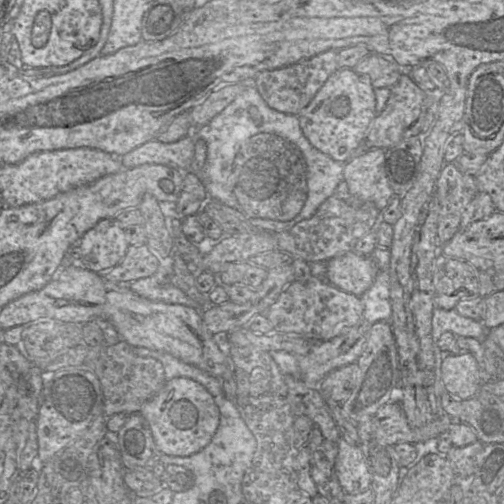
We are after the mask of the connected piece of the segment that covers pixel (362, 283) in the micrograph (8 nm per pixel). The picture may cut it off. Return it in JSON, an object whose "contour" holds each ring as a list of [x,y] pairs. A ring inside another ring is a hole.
{"contour":[[[350,251],[326,262],[326,280],[338,289],[360,297],[373,284],[377,265],[370,256]]]}

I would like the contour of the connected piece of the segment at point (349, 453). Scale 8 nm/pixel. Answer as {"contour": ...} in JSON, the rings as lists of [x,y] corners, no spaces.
{"contour":[[[341,437],[338,441],[335,472],[347,494],[360,494],[371,487],[371,474],[361,448],[349,444]]]}

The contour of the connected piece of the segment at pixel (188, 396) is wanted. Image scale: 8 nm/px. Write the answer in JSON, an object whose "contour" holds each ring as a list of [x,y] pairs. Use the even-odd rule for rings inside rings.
{"contour":[[[176,377],[164,383],[140,409],[149,423],[155,445],[162,454],[186,457],[201,451],[214,436],[220,412],[211,394],[198,382]]]}

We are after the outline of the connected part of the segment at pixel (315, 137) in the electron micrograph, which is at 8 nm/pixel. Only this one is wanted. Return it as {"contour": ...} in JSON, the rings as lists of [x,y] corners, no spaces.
{"contour":[[[340,68],[332,73],[298,115],[300,127],[309,142],[340,163],[353,159],[352,152],[365,142],[376,116],[375,89],[352,68]]]}

